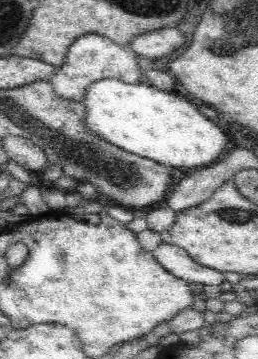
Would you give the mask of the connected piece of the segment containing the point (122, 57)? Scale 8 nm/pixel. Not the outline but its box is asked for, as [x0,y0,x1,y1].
[49,33,143,102]

